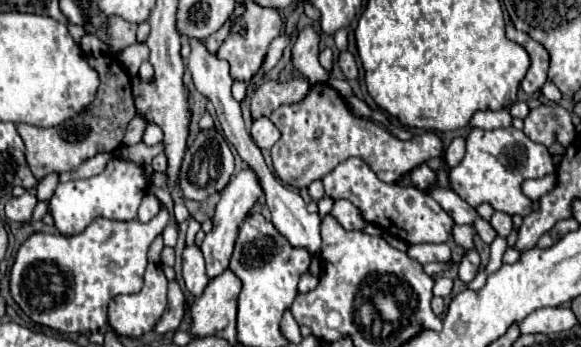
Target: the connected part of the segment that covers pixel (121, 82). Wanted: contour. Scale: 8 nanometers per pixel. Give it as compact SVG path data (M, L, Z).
M102 54L102 56L88 56L88 64L100 74L100 88L94 104L86 112L70 118L68 122L56 128L18 124L18 134L26 144L26 160L36 180L42 180L52 172L58 174L72 172L82 162L92 158L96 152L114 152L122 144L126 126L136 114L132 80L122 68L120 60L114 54Z

